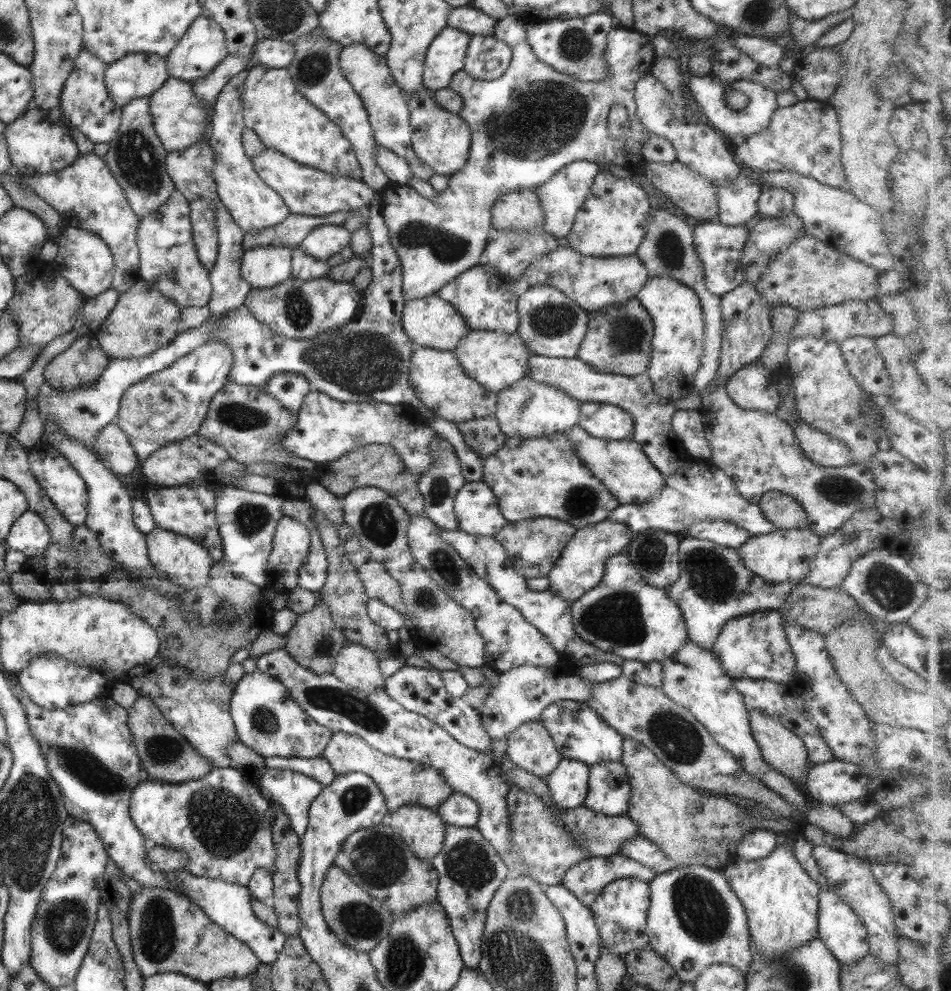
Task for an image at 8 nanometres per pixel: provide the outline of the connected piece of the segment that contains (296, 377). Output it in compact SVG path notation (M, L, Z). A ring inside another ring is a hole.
M291 372L273 374L264 385L265 391L293 414L299 414L306 395L311 391L304 375Z

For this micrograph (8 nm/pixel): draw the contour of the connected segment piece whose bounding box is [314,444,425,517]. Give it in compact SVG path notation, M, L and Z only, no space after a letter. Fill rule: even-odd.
M371 444L357 446L338 460L325 463L323 466L318 465L314 480L340 498L354 489L364 487L385 490L412 517L424 514L425 500L418 490L418 477L419 474L414 474L407 469L402 457L390 445Z

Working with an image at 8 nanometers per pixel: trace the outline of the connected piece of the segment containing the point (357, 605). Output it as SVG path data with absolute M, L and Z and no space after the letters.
M304 497L311 510L311 520L315 524L315 529L323 542L325 553L328 559L327 579L324 586L317 595L327 604L331 619L338 628L342 629L342 634L350 643L358 643L368 647L377 656L378 660L388 658L388 649L395 650L388 641L387 630L374 624L367 614L368 595L365 593L364 585L360 580L357 569L352 565L346 554L345 548L341 545L341 540L337 531L337 526L330 522L326 515L323 515L306 497Z

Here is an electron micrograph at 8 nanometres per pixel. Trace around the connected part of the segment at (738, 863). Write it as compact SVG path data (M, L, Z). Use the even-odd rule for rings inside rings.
M779 836L776 849L766 858L746 862L737 857L722 873L746 911L751 944L758 954L780 958L818 937L821 886L800 866L786 836Z

